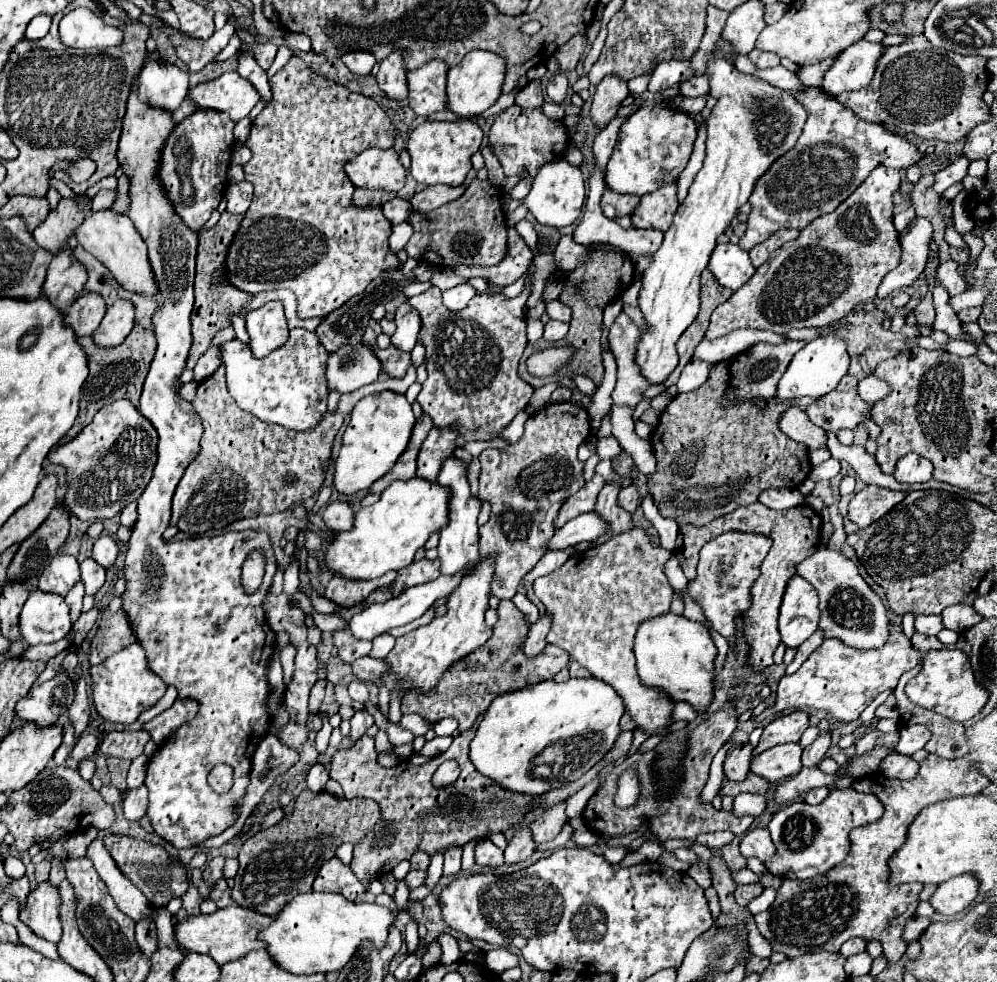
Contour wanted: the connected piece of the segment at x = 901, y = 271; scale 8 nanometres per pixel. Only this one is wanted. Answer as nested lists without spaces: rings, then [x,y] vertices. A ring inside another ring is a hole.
[[[916,215],[912,229],[900,238],[902,263],[890,271],[878,287],[876,297],[886,299],[892,291],[912,285],[924,271],[928,259],[928,243],[932,239],[932,223]]]

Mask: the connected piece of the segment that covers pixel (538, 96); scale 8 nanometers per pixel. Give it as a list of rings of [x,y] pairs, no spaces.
[[[532,81],[526,87],[520,89],[518,97],[516,97],[516,105],[520,105],[522,109],[538,109],[544,103],[544,95],[540,91],[540,81]]]

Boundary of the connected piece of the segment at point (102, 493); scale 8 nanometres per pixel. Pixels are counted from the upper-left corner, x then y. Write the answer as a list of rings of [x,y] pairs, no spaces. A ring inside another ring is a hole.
[[[118,399],[100,409],[92,423],[72,441],[48,453],[52,463],[68,469],[68,493],[64,505],[82,521],[110,519],[130,501],[142,495],[156,465],[158,433],[150,421],[128,399]]]

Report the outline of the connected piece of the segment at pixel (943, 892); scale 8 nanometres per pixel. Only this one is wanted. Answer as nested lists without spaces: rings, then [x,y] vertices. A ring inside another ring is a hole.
[[[962,873],[952,881],[944,881],[930,897],[930,903],[942,915],[958,915],[974,903],[978,893],[980,881],[972,873]]]

